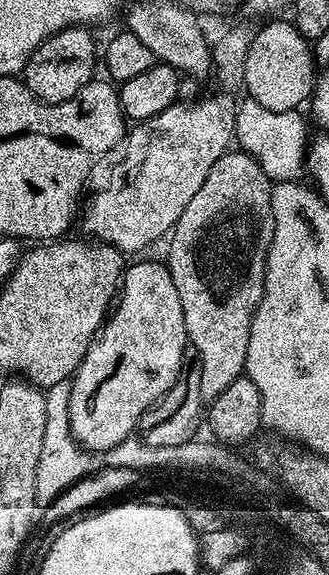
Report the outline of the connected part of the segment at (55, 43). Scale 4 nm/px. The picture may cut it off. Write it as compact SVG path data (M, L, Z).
M66 26L35 49L21 75L21 81L29 88L32 96L41 102L64 102L72 98L85 83L92 81L94 74L91 73L94 72L95 66L97 70L97 46L95 50L95 38L91 32L86 26Z

